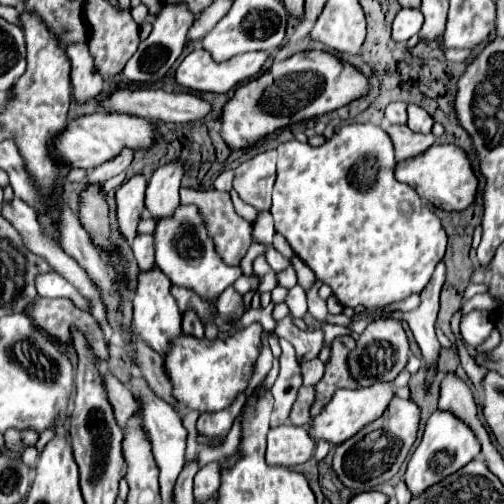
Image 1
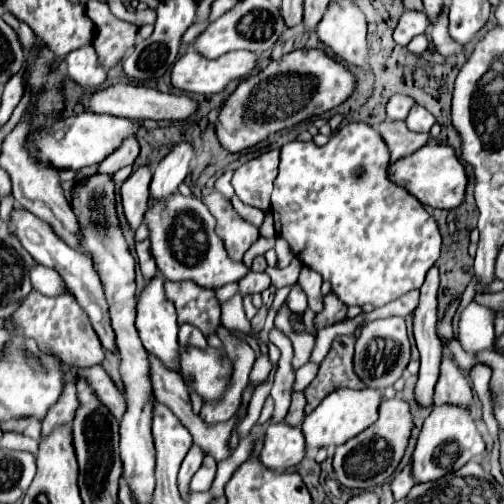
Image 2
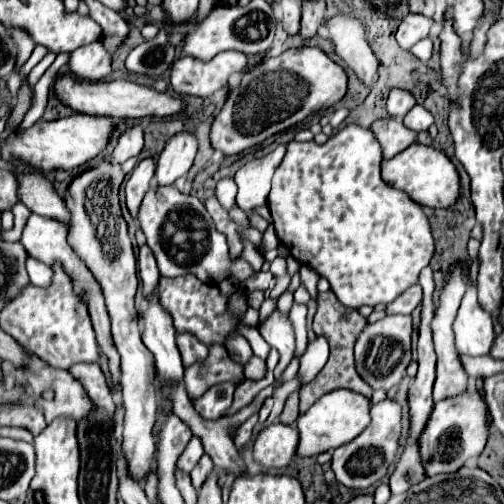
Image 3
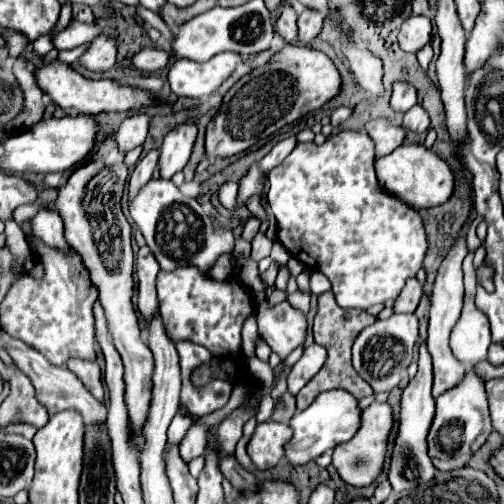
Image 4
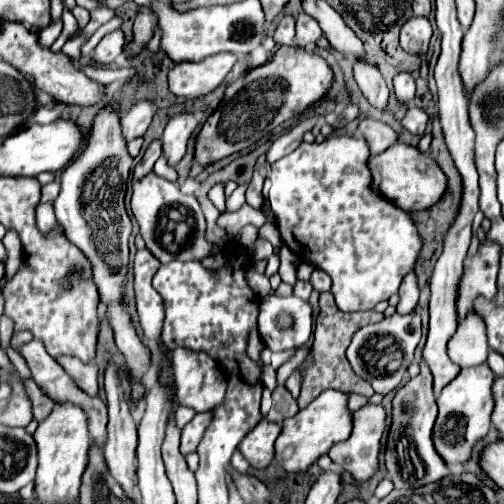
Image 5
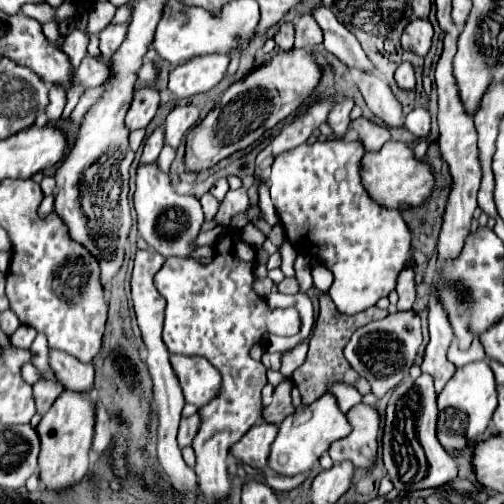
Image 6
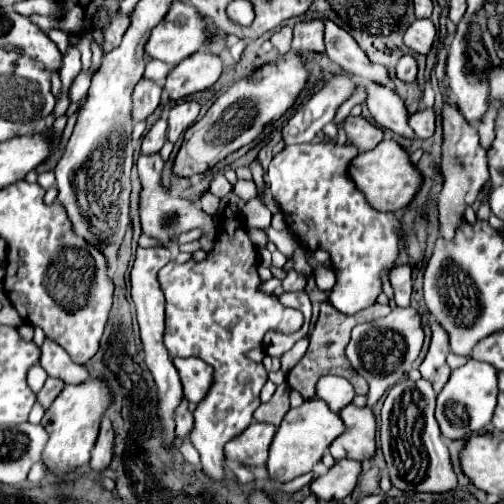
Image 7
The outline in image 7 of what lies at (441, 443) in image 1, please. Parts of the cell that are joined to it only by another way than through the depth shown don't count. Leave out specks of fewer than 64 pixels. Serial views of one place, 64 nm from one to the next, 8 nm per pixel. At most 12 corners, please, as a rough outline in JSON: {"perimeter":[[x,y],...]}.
{"perimeter":[[468,360],[436,398],[444,440],[480,432],[494,414],[498,372]]}

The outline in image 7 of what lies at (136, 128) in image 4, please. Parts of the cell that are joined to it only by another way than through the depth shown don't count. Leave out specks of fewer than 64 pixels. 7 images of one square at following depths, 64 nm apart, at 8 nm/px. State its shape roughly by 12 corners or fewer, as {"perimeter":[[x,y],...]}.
{"perimeter":[[142,78],[134,88],[132,116],[146,120],[160,104],[162,86]]}

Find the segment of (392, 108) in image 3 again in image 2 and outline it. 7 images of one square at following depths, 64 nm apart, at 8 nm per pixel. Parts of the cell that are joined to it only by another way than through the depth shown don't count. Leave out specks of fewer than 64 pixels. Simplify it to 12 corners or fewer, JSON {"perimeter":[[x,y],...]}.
{"perimeter":[[394,94],[386,112],[390,120],[406,120],[416,102]]}

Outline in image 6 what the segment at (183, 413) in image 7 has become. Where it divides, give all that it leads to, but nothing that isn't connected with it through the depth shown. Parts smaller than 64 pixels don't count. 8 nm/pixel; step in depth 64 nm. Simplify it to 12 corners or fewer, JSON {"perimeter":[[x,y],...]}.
{"perimeter":[[198,414],[180,418],[178,444],[192,444],[200,426]]}

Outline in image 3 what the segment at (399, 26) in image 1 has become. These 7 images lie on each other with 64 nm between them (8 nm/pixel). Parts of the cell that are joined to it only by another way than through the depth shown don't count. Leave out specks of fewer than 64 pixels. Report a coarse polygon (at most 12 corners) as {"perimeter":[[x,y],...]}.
{"perimeter":[[408,14],[396,32],[400,48],[410,50],[428,36],[432,18]]}

